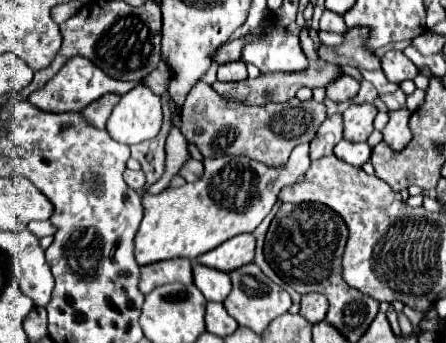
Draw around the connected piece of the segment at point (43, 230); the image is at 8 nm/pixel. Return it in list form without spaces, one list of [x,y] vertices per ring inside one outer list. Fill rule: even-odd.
[[[47,220],[47,222],[29,222],[27,224],[27,230],[33,232],[37,238],[43,238],[43,236],[53,236],[55,234],[55,226]]]

